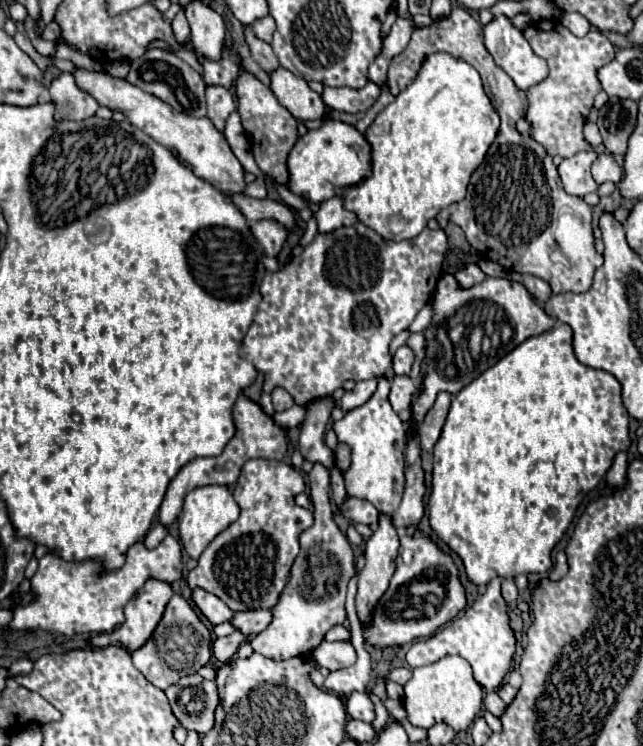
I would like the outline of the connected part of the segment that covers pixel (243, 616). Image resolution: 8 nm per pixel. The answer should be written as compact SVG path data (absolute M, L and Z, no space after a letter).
M248 610L248 612L236 612L232 624L240 630L250 634L260 634L268 624L272 622L272 610Z

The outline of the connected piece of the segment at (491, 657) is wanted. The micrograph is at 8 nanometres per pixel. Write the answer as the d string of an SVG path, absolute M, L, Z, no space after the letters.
M492 580L486 586L486 592L474 602L474 606L466 608L458 618L448 622L448 626L434 636L426 640L418 640L410 646L406 654L406 662L416 668L416 666L426 666L436 660L440 660L446 654L458 654L466 658L474 670L474 678L484 690L496 690L502 684L502 678L510 670L512 664L512 654L516 652L516 638L510 628L510 616L506 610L506 602L500 594L500 582L502 580Z

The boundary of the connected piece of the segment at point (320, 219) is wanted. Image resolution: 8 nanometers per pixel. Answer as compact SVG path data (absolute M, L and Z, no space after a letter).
M338 196L324 200L320 204L318 212L314 212L314 218L318 222L320 234L328 234L340 226L352 226L358 222L354 212L346 212L346 208L342 208L342 198L338 198Z

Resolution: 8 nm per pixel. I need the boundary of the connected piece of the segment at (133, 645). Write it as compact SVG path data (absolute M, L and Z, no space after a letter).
M150 578L126 604L126 622L112 632L114 640L128 650L138 650L152 636L170 596L172 586L168 582Z

